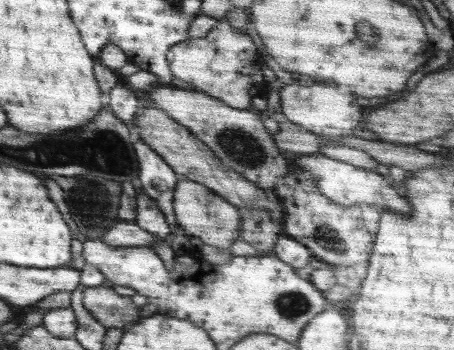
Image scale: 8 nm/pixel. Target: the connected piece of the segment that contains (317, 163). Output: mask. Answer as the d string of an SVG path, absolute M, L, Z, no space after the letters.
M319 152L300 155L291 164L294 169L307 170L308 174L315 175L315 178L318 179L320 191L323 192L324 196L328 196L328 199L335 200L336 203L344 206L366 203L376 205L379 209L388 208L388 210L398 210L400 214L410 214L410 206L404 200L404 196L400 196L384 175L376 173L375 170L358 168L347 162L325 157Z

